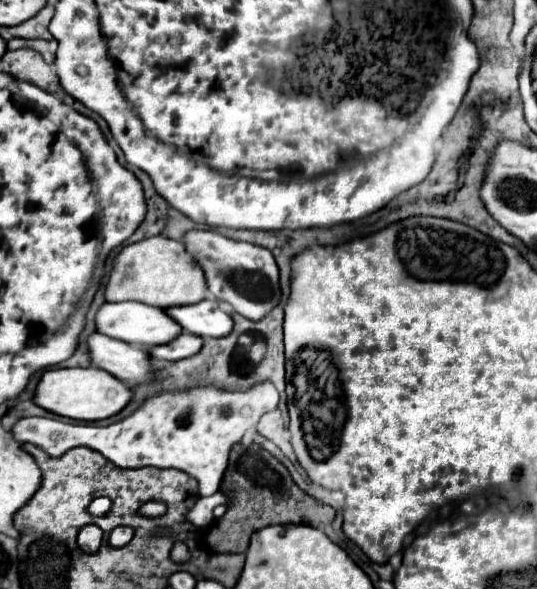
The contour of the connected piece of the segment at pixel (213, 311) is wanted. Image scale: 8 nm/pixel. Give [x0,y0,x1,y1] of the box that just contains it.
[167,300,233,338]

